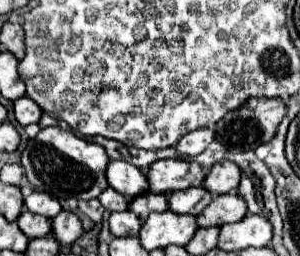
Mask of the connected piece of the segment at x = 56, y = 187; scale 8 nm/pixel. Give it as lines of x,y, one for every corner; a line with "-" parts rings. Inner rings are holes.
43,128
21,154
21,166
31,186
39,192
47,192
53,198
75,196
79,200
97,198
103,190
109,188
105,178
105,168
109,164
107,152
95,142
87,142
75,136
69,130
61,128

